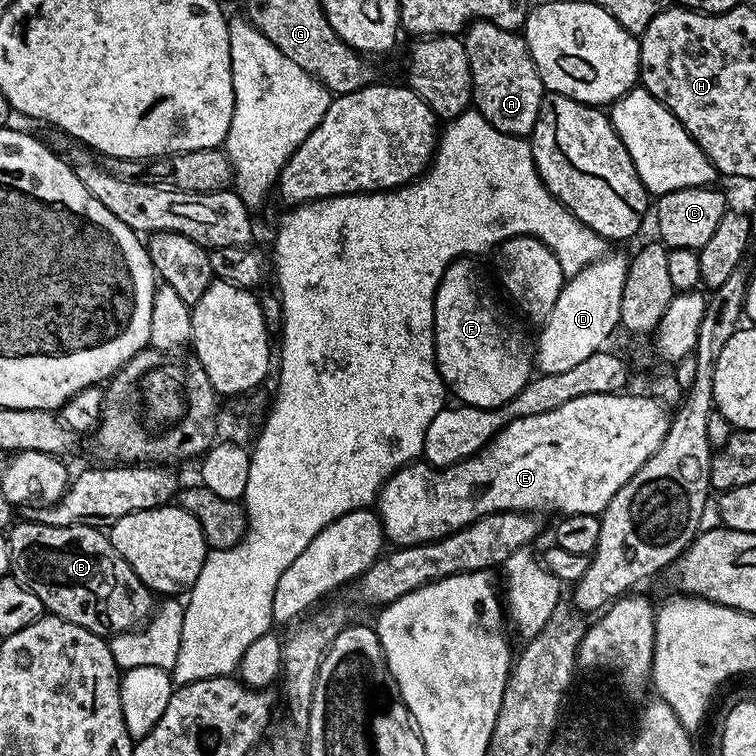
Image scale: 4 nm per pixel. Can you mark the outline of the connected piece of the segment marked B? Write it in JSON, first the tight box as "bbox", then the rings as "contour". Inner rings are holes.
{"bbox":[7,522,154,638],"contour":[[[16,522],[7,529],[11,575],[15,576],[16,581],[22,586],[38,594],[38,598],[51,615],[66,622],[74,622],[74,626],[82,626],[95,636],[105,638],[117,632],[139,629],[151,617],[154,611],[153,593],[148,591],[148,587],[138,578],[138,574],[134,574],[132,567],[120,557],[118,550],[114,550],[112,541],[99,527],[81,523],[66,526],[31,523]]]}

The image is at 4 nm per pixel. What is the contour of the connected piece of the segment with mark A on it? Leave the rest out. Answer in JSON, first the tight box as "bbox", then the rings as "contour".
{"bbox":[462,20,546,137],"contour":[[[474,20],[468,25],[462,36],[466,46],[466,58],[470,58],[470,74],[472,75],[472,104],[475,111],[482,113],[486,122],[494,126],[499,132],[508,136],[531,137],[534,122],[538,118],[538,106],[546,94],[544,83],[528,53],[528,45],[524,42],[523,35],[502,30],[494,26],[489,20]]]}

